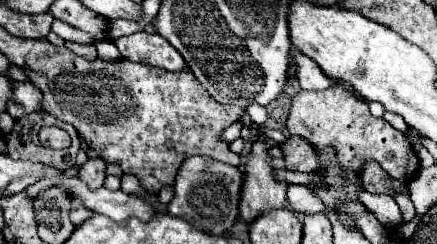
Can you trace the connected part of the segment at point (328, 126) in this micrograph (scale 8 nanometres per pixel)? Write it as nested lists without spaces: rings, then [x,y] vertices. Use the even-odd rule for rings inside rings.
[[[338,84],[320,92],[300,90],[292,98],[292,106],[288,114],[288,130],[292,136],[306,138],[326,162],[326,168],[320,168],[318,172],[326,178],[326,184],[332,188],[328,190],[314,188],[314,190],[316,194],[320,194],[322,202],[328,208],[334,206],[334,210],[338,210],[338,214],[342,214],[342,220],[350,222],[350,226],[356,224],[344,212],[342,202],[350,198],[358,198],[358,188],[362,188],[358,182],[358,172],[362,170],[364,160],[370,158],[376,160],[392,178],[402,182],[410,180],[420,168],[418,158],[412,152],[406,136],[400,130],[392,128],[384,118],[374,118],[368,110],[368,102],[356,100],[348,90],[344,90]]]

